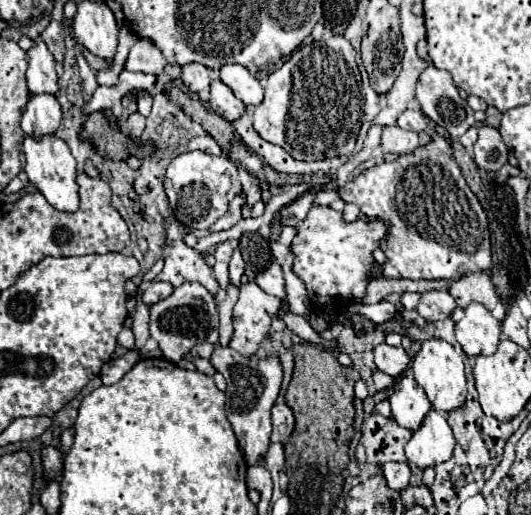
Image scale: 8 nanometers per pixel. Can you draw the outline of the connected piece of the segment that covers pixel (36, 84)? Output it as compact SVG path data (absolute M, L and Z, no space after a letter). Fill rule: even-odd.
M38 40L38 44L32 50L28 50L28 58L30 62L28 62L26 80L28 80L30 94L58 96L58 78L54 70L56 60L42 40Z

